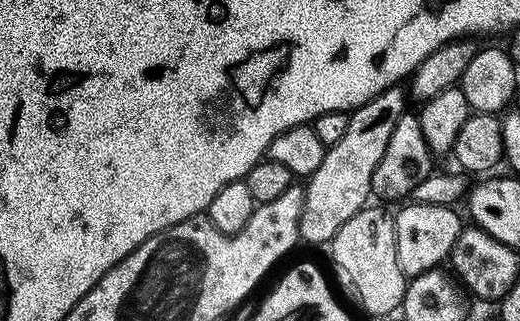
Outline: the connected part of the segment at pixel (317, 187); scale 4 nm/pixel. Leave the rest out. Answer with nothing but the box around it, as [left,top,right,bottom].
[300,88,407,243]

